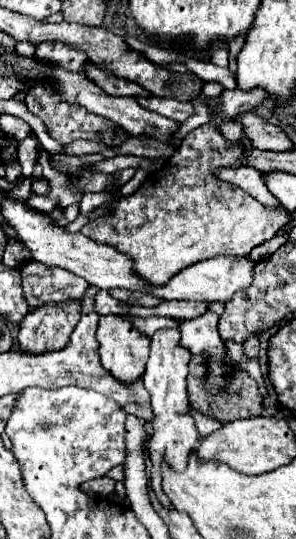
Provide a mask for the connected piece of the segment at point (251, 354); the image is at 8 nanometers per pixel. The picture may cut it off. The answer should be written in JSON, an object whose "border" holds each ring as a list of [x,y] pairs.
{"border":[[[254,332],[254,336],[248,336],[248,338],[244,340],[242,352],[244,352],[244,356],[250,358],[250,360],[258,356],[258,334],[256,334],[256,332]]]}

